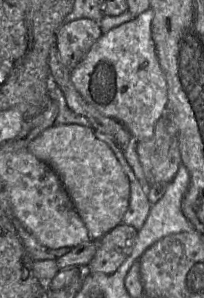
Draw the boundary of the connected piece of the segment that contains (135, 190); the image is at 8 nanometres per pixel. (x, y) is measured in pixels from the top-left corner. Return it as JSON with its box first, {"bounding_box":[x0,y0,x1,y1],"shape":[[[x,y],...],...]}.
{"bounding_box":[93,129,152,231],"shape":[[[94,129],[93,132],[96,138],[105,142],[113,150],[123,171],[129,179],[130,200],[128,209],[122,219],[122,223],[130,225],[139,231],[143,227],[152,207],[152,204],[148,200],[147,192],[144,190],[132,167],[127,162],[121,147],[118,146],[111,137],[100,130]]]}

